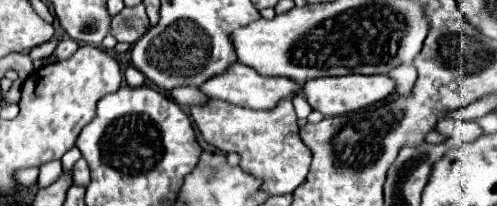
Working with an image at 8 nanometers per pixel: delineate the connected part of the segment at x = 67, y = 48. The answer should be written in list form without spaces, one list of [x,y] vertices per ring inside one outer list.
[[[64,39],[64,41],[58,43],[58,47],[56,47],[56,51],[52,53],[52,57],[54,57],[56,61],[64,61],[64,59],[70,59],[70,57],[76,53],[76,49],[78,49],[78,43],[76,43],[74,39]]]

